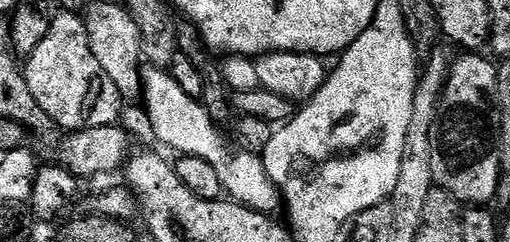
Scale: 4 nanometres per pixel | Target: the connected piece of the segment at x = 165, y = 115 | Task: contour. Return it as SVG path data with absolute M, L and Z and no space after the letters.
M146 66L141 72L141 86L143 88L143 104L145 103L145 111L149 114L149 127L157 134L157 139L163 146L177 151L178 156L190 155L210 163L215 169L215 173L219 173L222 192L232 202L242 203L244 207L249 207L252 211L261 211L264 215L273 215L276 212L276 207L280 208L282 206L281 193L278 191L277 186L267 177L264 162L255 155L244 153L232 155L229 152L230 144L227 139L227 144L225 144L225 139L221 136L223 135L222 128L213 123L202 102L187 97L187 93L183 93L183 89L179 89L179 84L169 76L168 70Z

